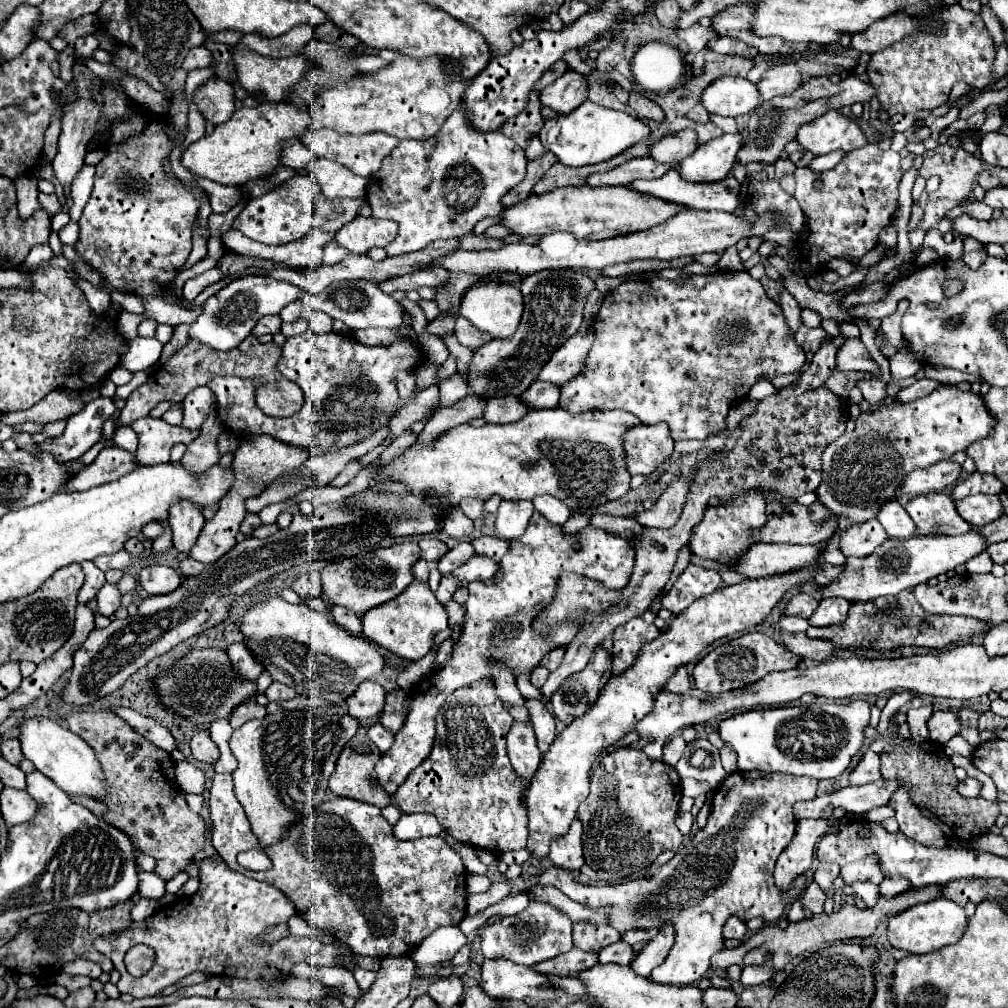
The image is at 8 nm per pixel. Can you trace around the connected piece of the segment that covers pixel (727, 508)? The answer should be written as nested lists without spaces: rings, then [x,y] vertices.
[[[760,490],[752,494],[744,494],[740,498],[734,498],[732,502],[720,504],[720,506],[708,506],[704,512],[704,518],[696,524],[696,530],[690,538],[690,550],[700,558],[724,558],[724,554],[744,554],[748,546],[754,546],[752,542],[752,530],[758,530],[764,526],[766,518],[766,494],[760,494]]]

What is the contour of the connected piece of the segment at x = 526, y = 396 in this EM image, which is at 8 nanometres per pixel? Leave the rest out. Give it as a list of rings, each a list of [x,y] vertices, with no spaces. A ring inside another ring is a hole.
[[[532,382],[532,386],[522,394],[522,400],[534,408],[556,408],[558,406],[558,398],[560,398],[560,388],[552,386],[552,382]]]

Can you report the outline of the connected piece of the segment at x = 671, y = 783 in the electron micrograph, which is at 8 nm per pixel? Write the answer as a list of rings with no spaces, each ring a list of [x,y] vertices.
[[[618,748],[604,756],[592,772],[590,794],[578,806],[584,826],[584,860],[606,884],[626,876],[626,866],[648,866],[664,850],[678,850],[684,836],[676,828],[678,802],[682,798],[680,776],[660,760],[650,760],[642,750]]]

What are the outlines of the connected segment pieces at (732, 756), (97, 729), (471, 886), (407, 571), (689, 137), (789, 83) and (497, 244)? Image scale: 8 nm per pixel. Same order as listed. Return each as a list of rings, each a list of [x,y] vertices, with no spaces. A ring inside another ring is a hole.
[[[724,744],[722,750],[720,750],[720,756],[722,756],[722,764],[724,764],[724,770],[726,772],[734,772],[736,770],[736,752]]]
[[[100,710],[100,712],[70,712],[66,718],[66,726],[78,734],[80,738],[84,738],[92,750],[96,752],[106,780],[112,788],[112,794],[108,794],[102,802],[108,806],[108,814],[104,816],[104,820],[120,830],[124,830],[132,842],[136,844],[136,848],[144,854],[150,854],[152,858],[156,858],[156,874],[164,880],[174,878],[178,872],[182,872],[194,858],[194,854],[204,846],[204,820],[200,814],[190,812],[190,808],[186,806],[184,798],[182,798],[182,790],[174,780],[174,762],[170,758],[168,752],[158,750],[152,742],[144,740],[136,730],[132,730],[122,718],[118,718],[116,714],[112,714],[110,710]]]
[[[468,874],[468,878],[466,878],[466,886],[468,886],[468,892],[472,892],[472,894],[480,894],[480,892],[486,892],[486,890],[488,890],[490,880],[488,880],[488,876]]]
[[[402,542],[390,548],[376,548],[362,552],[362,558],[346,558],[340,562],[330,562],[322,570],[322,596],[332,606],[344,606],[356,614],[364,614],[374,606],[380,606],[398,594],[414,580],[412,564],[418,560],[420,548],[416,542]]]
[[[684,130],[676,136],[666,136],[652,146],[652,158],[658,162],[674,162],[678,164],[682,158],[690,156],[696,150],[696,134],[692,130]]]
[[[780,64],[780,66],[768,68],[762,74],[756,88],[760,90],[762,100],[770,100],[774,96],[794,92],[802,84],[802,80],[804,76],[800,74],[800,70],[794,64]]]
[[[466,234],[460,238],[460,248],[458,250],[492,250],[492,248],[502,248],[502,240],[486,238],[486,236],[476,236],[476,234]]]

